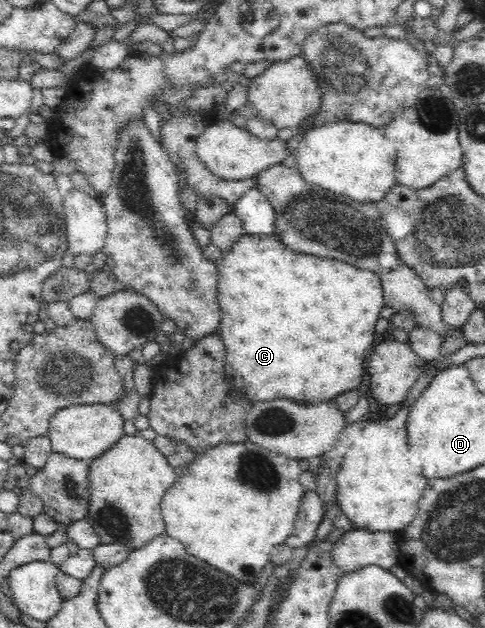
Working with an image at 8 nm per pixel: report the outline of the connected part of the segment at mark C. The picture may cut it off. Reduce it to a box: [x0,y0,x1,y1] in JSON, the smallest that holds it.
[217,235,386,403]

